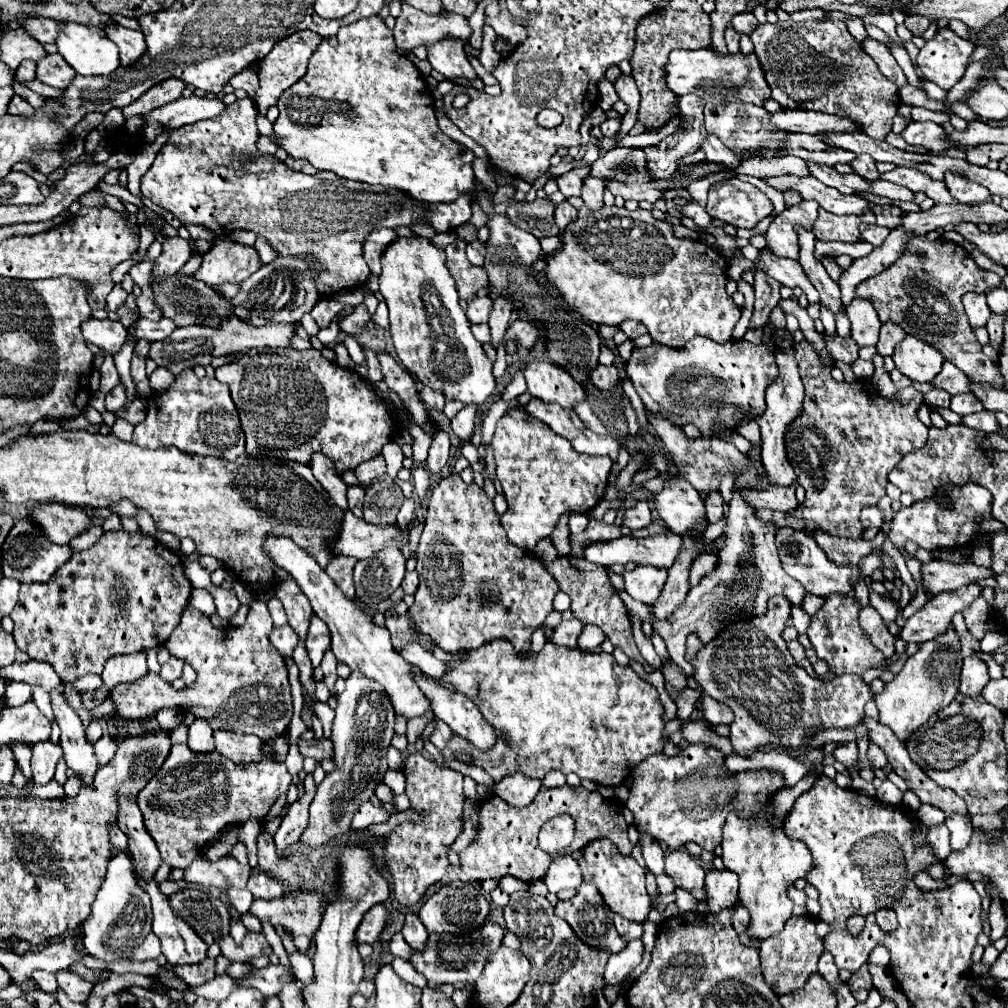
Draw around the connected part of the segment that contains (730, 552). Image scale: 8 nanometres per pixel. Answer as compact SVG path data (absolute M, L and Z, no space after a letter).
M734 485L734 497L730 501L730 511L728 511L728 527L724 529L726 535L726 547L718 553L720 565L708 573L696 587L688 591L686 601L672 613L672 617L658 621L652 617L648 604L632 599L625 591L617 591L617 594L625 604L630 616L637 615L644 621L652 619L654 631L666 641L670 659L682 667L688 675L692 675L692 665L686 661L684 651L686 651L686 635L692 631L698 633L716 633L716 627L738 621L742 617L754 617L762 615L766 611L766 601L772 595L790 595L792 605L802 607L802 601L806 597L806 589L792 579L784 567L780 565L780 557L776 553L776 543L774 543L774 533L776 527L772 523L760 523L754 517L754 509L740 497L742 485Z

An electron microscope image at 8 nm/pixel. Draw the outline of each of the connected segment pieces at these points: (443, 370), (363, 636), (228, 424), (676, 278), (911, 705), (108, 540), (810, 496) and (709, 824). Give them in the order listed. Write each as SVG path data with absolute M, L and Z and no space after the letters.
M400 237L388 245L382 253L380 293L390 311L390 333L398 359L402 365L424 385L444 391L446 401L460 401L464 405L486 407L494 397L496 379L492 375L492 361L486 357L482 343L474 339L470 323L462 307L458 305L458 293L454 279L446 267L446 253L426 237Z
M268 537L268 541L264 543L264 549L268 549L272 561L278 567L286 569L296 579L296 583L300 585L304 595L310 599L314 613L328 625L328 629L332 633L330 647L332 647L332 653L336 655L336 659L346 663L352 671L360 669L360 673L364 673L368 679L378 681L384 687L384 691L388 693L396 715L402 715L406 721L426 715L430 711L430 703L412 679L414 665L404 661L400 657L400 653L396 649L392 649L392 639L390 639L388 629L376 627L372 623L372 617L364 615L350 599L346 599L340 593L340 589L334 585L334 581L326 575L326 571L292 539Z
M186 369L180 375L176 375L170 389L152 397L152 403L146 405L146 419L138 423L134 429L132 443L140 447L148 447L148 449L164 449L164 447L176 445L180 451L186 451L186 453L210 455L210 457L220 457L228 461L234 461L236 457L244 455L244 433L240 427L238 411L230 399L228 385L220 383L218 379L210 379L210 377L198 379L192 369Z
M586 205L578 209L578 219L562 233L564 247L546 257L546 279L558 287L560 297L578 311L584 319L596 325L620 325L626 319L640 321L648 327L650 337L656 343L668 347L684 347L696 335L710 337L726 343L732 337L732 329L740 319L740 309L726 293L728 259L702 239L678 239L670 221L654 219L650 211L604 207L590 211Z
M950 627L944 635L920 645L918 653L908 657L904 669L894 677L894 681L890 681L886 689L874 697L880 711L880 723L890 727L896 737L900 737L900 741L906 741L912 731L928 721L930 715L936 715L940 709L952 703L952 697L958 693L960 667L960 639L954 627Z
M124 529L108 531L90 549L72 555L46 583L28 583L20 587L20 599L12 609L14 641L30 659L46 661L60 675L62 685L72 689L74 681L88 673L102 673L108 657L118 653L136 653L162 645L180 621L182 609L188 605L190 581L184 575L184 565L174 551L164 547L154 537L128 535Z
M802 341L794 349L806 397L802 415L788 427L786 447L798 483L806 489L806 501L796 507L796 513L788 515L804 521L808 531L812 531L816 523L816 527L832 535L860 537L862 507L876 505L886 495L890 469L894 469L906 453L920 449L928 439L928 427L916 417L924 393L911 385L900 389L894 398L856 395L854 383L838 383L830 375L830 367L818 361L808 341Z
M688 745L678 757L662 753L646 757L634 771L626 807L634 813L634 825L640 825L640 833L664 841L670 851L680 849L686 841L696 841L702 849L714 851L722 841L722 827L730 811L736 809L744 817L756 813L760 803L782 787L784 781L778 771L730 773L718 749Z

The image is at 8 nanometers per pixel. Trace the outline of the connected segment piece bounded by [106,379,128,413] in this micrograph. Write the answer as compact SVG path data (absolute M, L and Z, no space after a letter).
M120 379L118 385L106 395L106 409L112 411L112 413L116 413L116 409L120 409L126 401L128 401L128 397L126 397L126 387L124 387L124 383L122 383L122 379Z

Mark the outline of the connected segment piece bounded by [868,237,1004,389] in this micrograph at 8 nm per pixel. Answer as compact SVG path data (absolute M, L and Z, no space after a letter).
M916 237L896 265L868 279L868 285L876 285L876 295L884 295L884 307L876 307L882 323L900 323L906 333L936 347L944 355L944 361L962 369L972 383L988 383L996 389L1004 387L1004 377L1000 377L998 367L982 353L982 345L968 325L962 307L964 293L986 293L986 289L1000 285L1000 277L980 269L960 245L944 239L930 241L926 237Z

